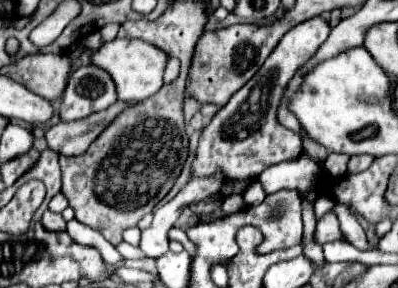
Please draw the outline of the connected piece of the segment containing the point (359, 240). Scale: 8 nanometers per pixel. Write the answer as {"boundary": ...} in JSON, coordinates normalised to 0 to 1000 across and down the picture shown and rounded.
{"boundary":[[[842,712],[837,733],[842,733],[842,747],[852,753],[852,774],[857,774],[857,795],[862,795],[867,823],[872,823],[897,865],[907,865],[907,872],[932,872],[937,858],[927,851],[922,816],[917,816],[917,802],[912,802],[912,788],[902,781],[897,753],[892,753],[867,712]]]}

